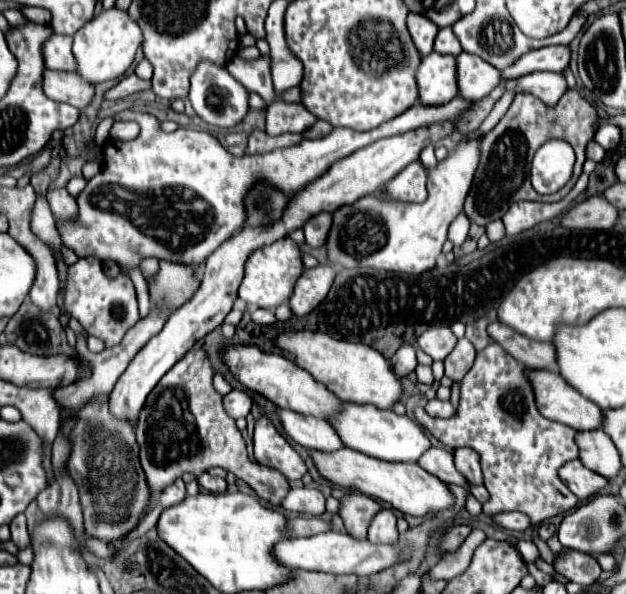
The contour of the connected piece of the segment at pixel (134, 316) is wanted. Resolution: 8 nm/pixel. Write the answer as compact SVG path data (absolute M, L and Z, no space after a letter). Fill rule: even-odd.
M95 257L79 259L69 267L69 285L65 291L63 307L83 325L87 335L101 339L105 343L105 349L119 345L123 335L139 321L139 309L131 279L121 275L117 279L107 279L103 265Z

